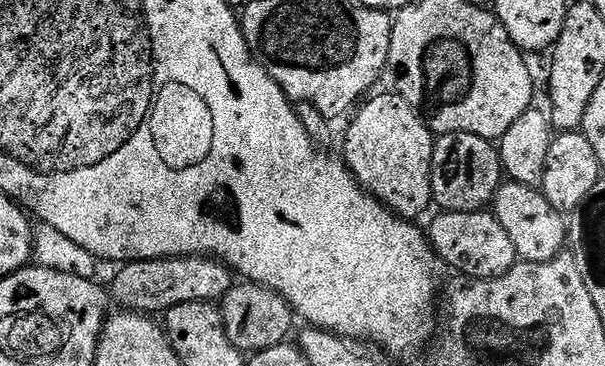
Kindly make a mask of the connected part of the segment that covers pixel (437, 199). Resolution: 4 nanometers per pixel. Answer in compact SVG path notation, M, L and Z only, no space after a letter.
M442 134L436 139L433 156L433 202L455 212L485 210L488 202L494 201L497 190L503 185L503 171L499 161L499 150L488 138L476 138L470 134Z

